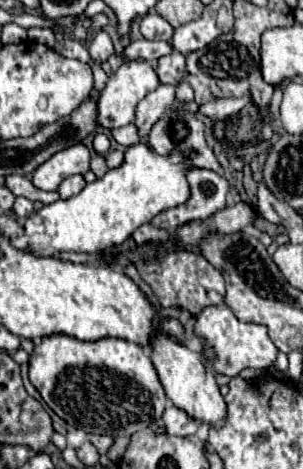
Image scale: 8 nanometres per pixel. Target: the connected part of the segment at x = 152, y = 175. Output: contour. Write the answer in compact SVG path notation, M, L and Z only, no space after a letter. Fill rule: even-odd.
M146 143L128 147L120 167L110 169L102 179L86 185L78 195L66 201L58 199L56 203L44 205L40 211L32 213L24 225L30 239L28 247L34 253L102 253L122 245L134 229L150 223L158 213L178 207L190 199L190 183L186 181L186 173L194 169L194 165L188 165L186 161L194 155L196 151L192 149L158 155Z

